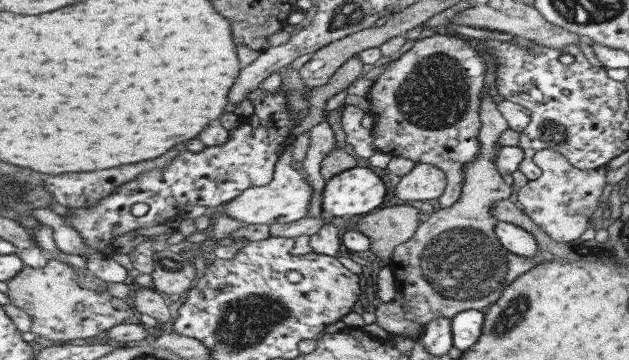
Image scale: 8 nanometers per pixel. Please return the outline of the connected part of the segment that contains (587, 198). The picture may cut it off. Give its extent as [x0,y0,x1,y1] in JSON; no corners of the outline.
[513,148,605,243]

